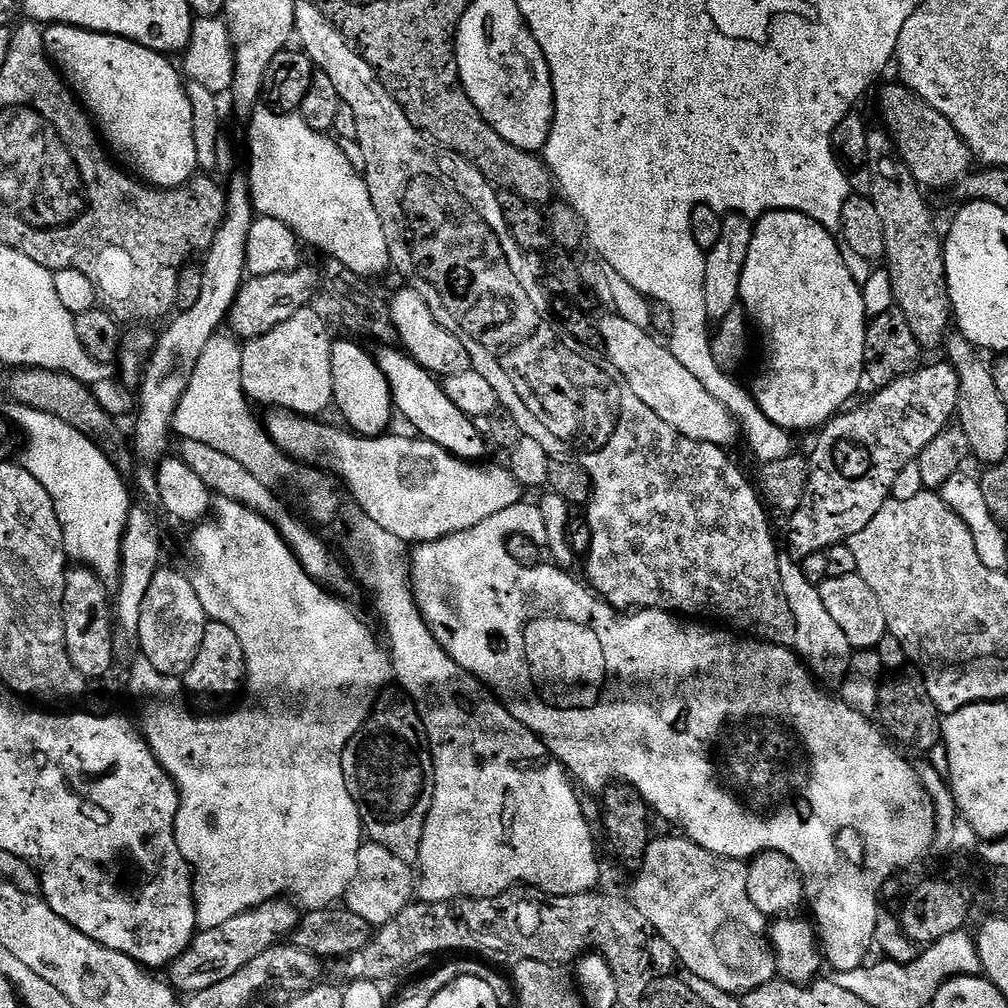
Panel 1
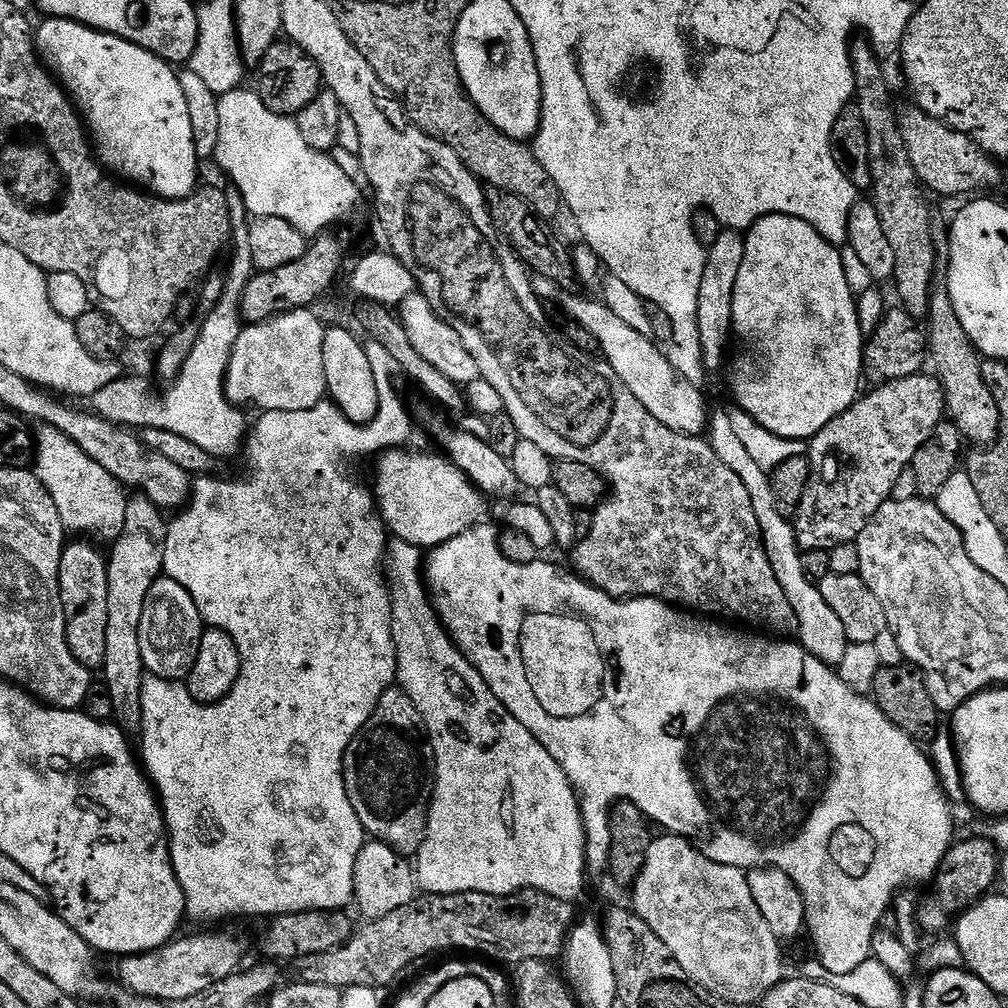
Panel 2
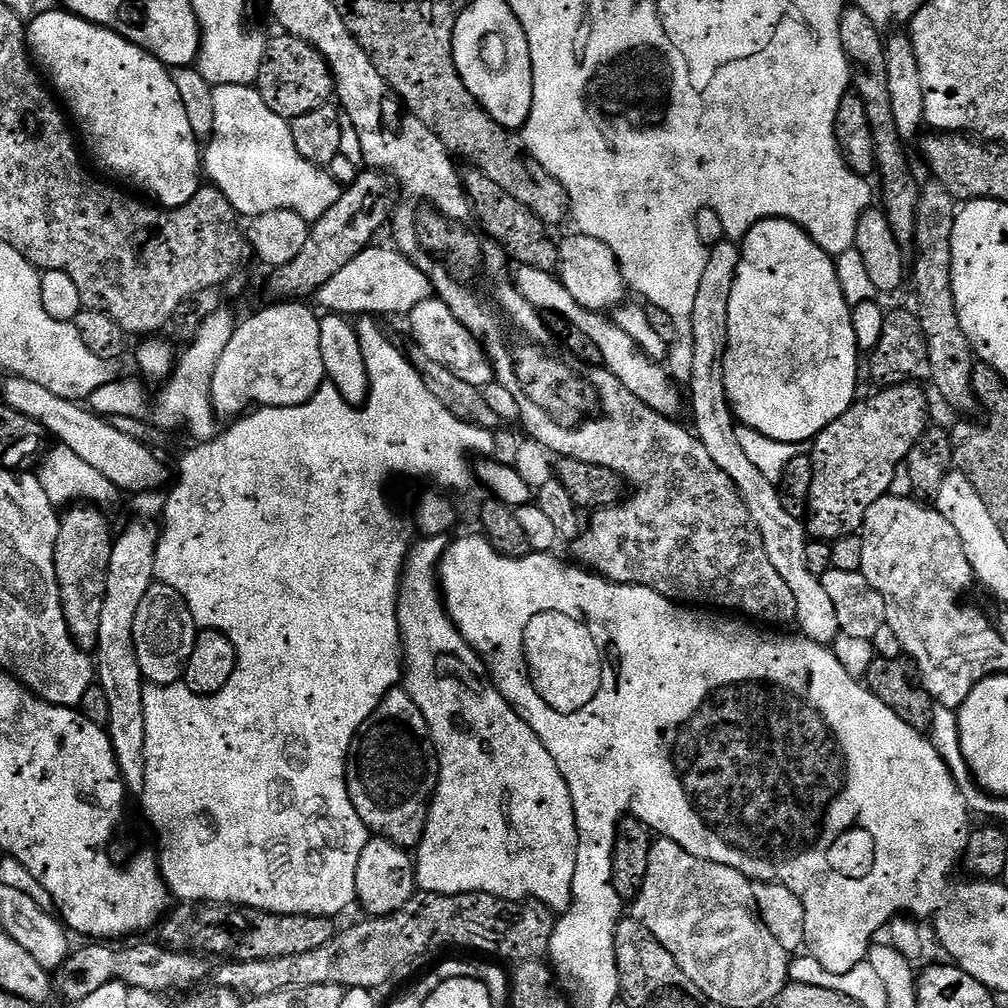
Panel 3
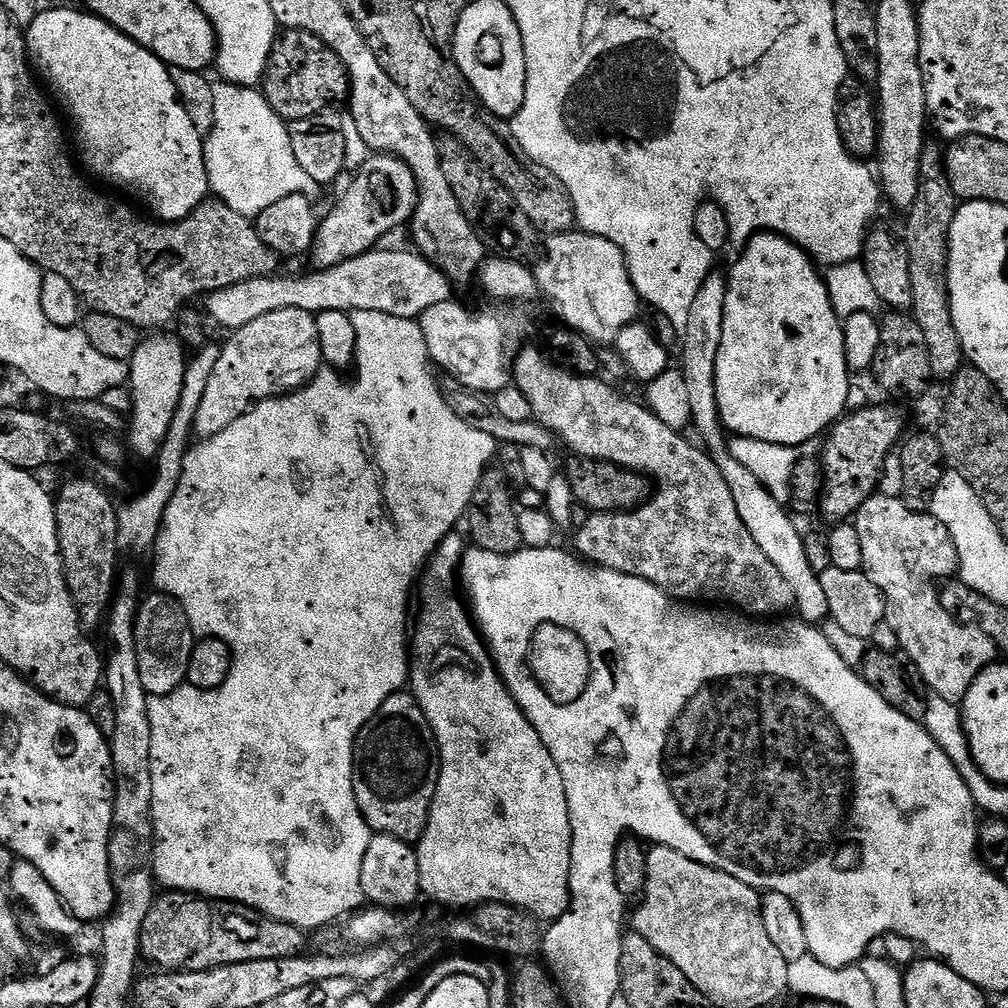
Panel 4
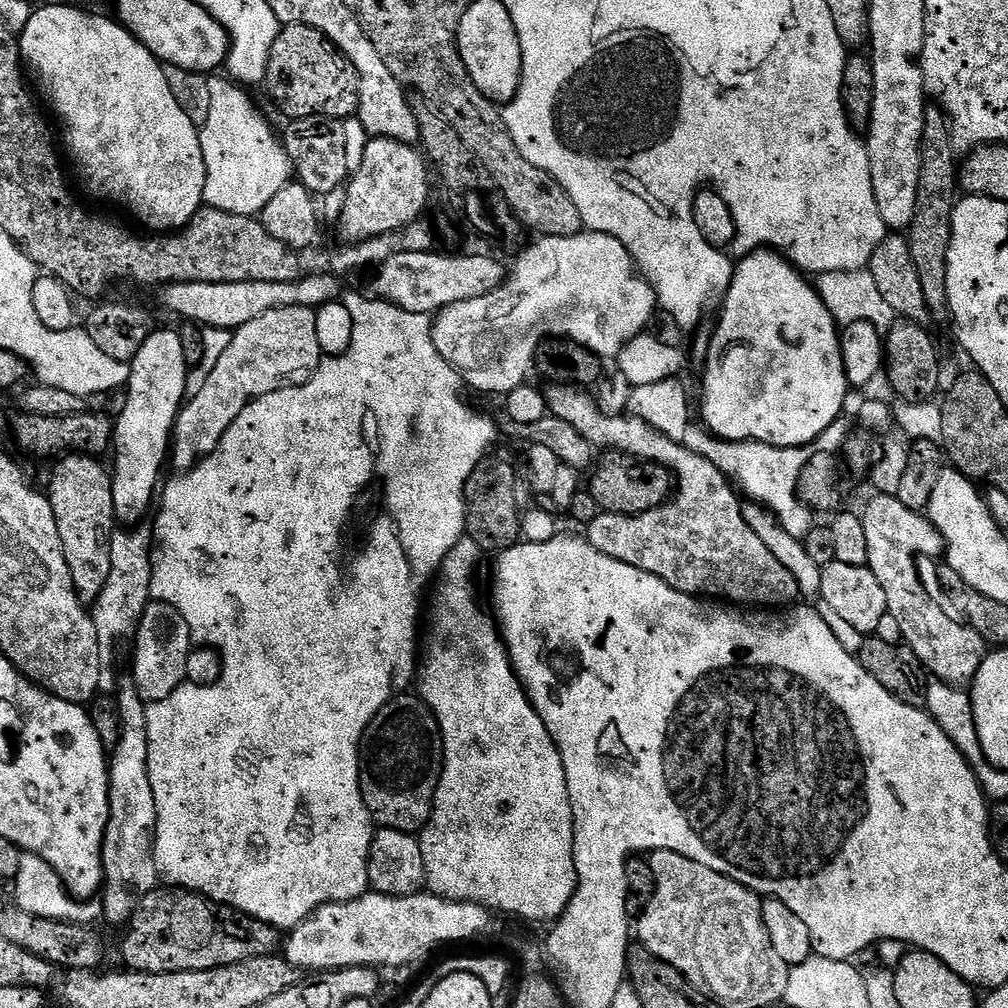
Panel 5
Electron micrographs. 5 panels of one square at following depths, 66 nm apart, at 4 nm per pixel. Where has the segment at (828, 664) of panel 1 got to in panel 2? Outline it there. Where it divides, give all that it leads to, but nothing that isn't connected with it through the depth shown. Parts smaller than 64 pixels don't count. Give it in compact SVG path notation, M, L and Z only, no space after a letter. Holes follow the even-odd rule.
M727 411L711 413L706 429L706 439L718 454L718 458L722 458L722 462L726 462L726 466L730 466L730 470L734 470L738 478L742 478L742 486L746 486L746 491L750 494L750 502L754 506L754 518L758 518L766 558L770 560L775 577L782 584L782 589L786 592L786 597L789 598L798 616L799 644L824 664L840 665L849 645L846 629L842 626L838 614L830 610L826 598L822 598L819 583L806 578L806 570L802 570L802 549L796 541L793 521L778 510L778 502L774 498L769 473L762 466L758 466L758 462L754 462L754 457L746 451L744 444L736 435L734 426L730 423Z

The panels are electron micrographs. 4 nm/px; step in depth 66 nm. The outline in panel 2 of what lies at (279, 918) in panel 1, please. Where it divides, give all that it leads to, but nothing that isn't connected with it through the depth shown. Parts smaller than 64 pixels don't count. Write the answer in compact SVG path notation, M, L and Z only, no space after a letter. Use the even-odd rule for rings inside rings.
M204 932L201 936L184 936L181 935L179 938L173 939L172 943L164 945L164 947L159 948L159 950L150 950L149 952L143 952L137 956L126 956L115 961L116 964L116 976L125 984L125 989L128 989L133 995L145 996L151 1000L158 1000L161 1002L167 1002L167 1000L173 1000L173 1002L179 1002L190 998L194 994L202 994L202 990L207 990L210 986L214 986L218 982L222 982L228 976L234 976L237 972L241 971L242 964L240 964L240 959L243 958L244 952L240 949L240 944L232 936L223 936L220 932Z

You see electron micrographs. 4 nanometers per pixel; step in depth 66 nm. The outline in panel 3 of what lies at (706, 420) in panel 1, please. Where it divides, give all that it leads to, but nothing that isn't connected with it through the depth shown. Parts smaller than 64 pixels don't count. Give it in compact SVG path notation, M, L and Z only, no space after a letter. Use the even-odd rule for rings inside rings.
M519 265L514 272L514 283L522 294L522 298L526 298L526 302L530 302L530 306L539 308L544 314L557 312L562 319L572 323L571 327L575 331L586 334L586 338L590 338L590 342L594 342L594 346L598 346L598 350L602 350L603 367L612 372L614 378L618 378L618 382L626 390L630 390L630 394L634 394L634 398L638 398L647 408L658 414L669 418L679 417L680 396L682 400L681 389L679 392L672 385L672 380L668 377L667 370L664 369L665 365L651 360L634 342L634 338L630 338L618 327L615 319L599 312L591 312L589 308L575 300L560 280L559 275L546 270L534 270L534 266Z

